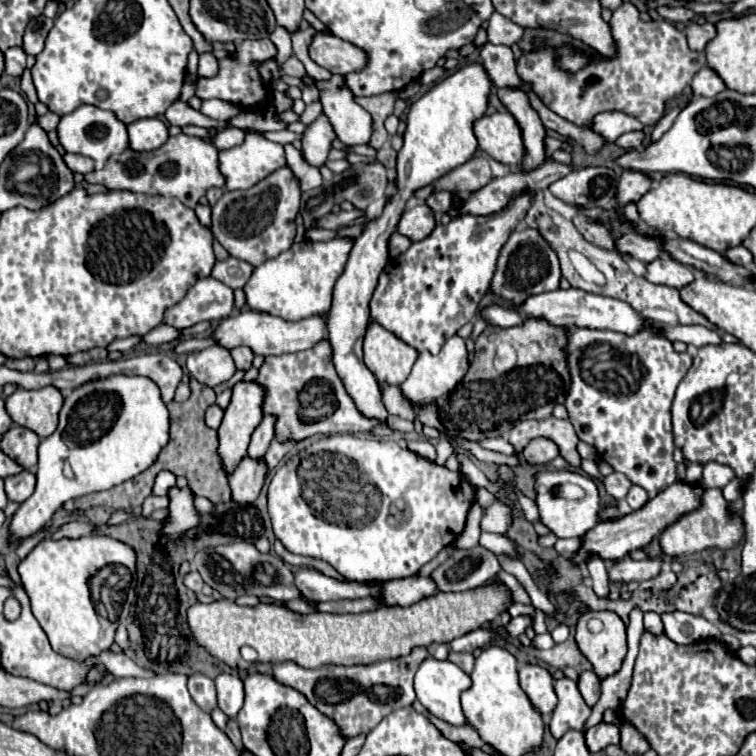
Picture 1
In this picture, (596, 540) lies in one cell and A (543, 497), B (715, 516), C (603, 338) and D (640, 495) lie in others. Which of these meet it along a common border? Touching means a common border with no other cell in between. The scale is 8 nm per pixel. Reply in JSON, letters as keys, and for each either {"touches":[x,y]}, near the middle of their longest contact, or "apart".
{"A":{"touches":[590,530]},"B":{"touches":[690,510]},"C":{"touches":[661,489]},"D":{"touches":[642,506]}}

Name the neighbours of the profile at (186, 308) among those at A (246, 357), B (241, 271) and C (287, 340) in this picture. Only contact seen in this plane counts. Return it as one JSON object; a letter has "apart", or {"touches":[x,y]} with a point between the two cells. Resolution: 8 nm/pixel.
{"A":"apart","B":{"touches":[221,282]},"C":{"touches":[223,318]}}

